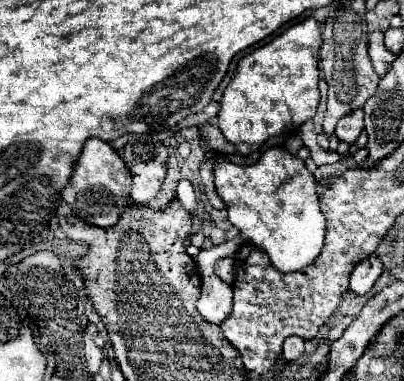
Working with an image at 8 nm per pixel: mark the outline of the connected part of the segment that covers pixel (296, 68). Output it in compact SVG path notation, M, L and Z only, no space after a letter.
M307 18L239 60L217 114L217 126L237 153L257 151L271 136L293 132L315 116L319 104L319 46L319 24L315 18Z

